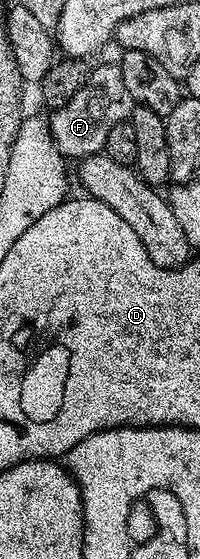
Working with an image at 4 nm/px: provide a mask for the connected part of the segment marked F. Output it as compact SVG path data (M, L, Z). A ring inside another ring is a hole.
M119 64L100 65L91 70L86 83L67 101L62 108L51 114L52 142L60 149L65 158L83 159L95 157L103 150L106 135L117 123L129 120L134 108L130 91L126 91L126 83L122 79Z

